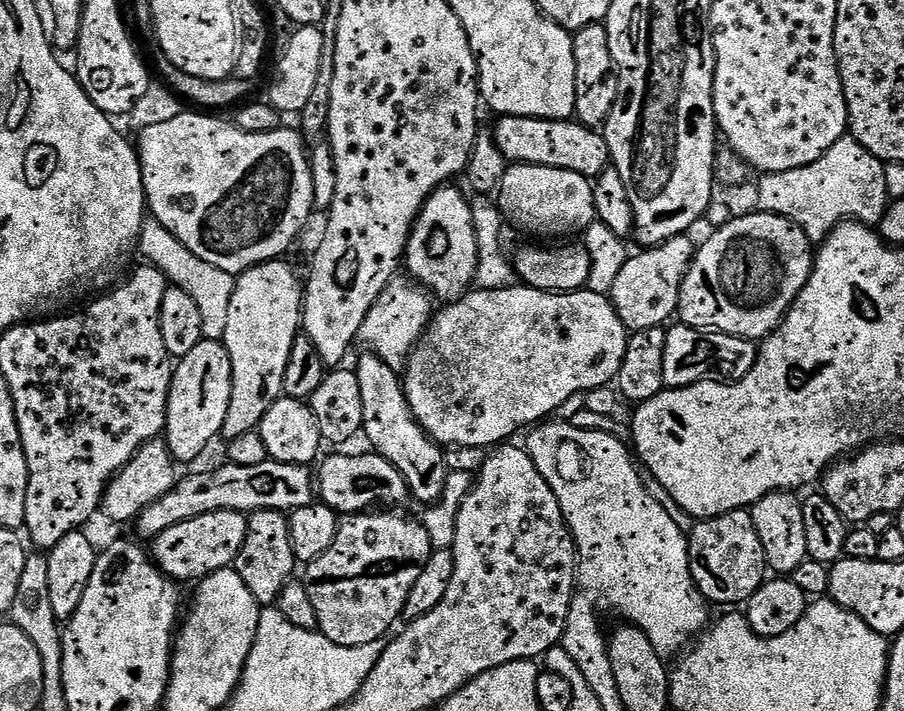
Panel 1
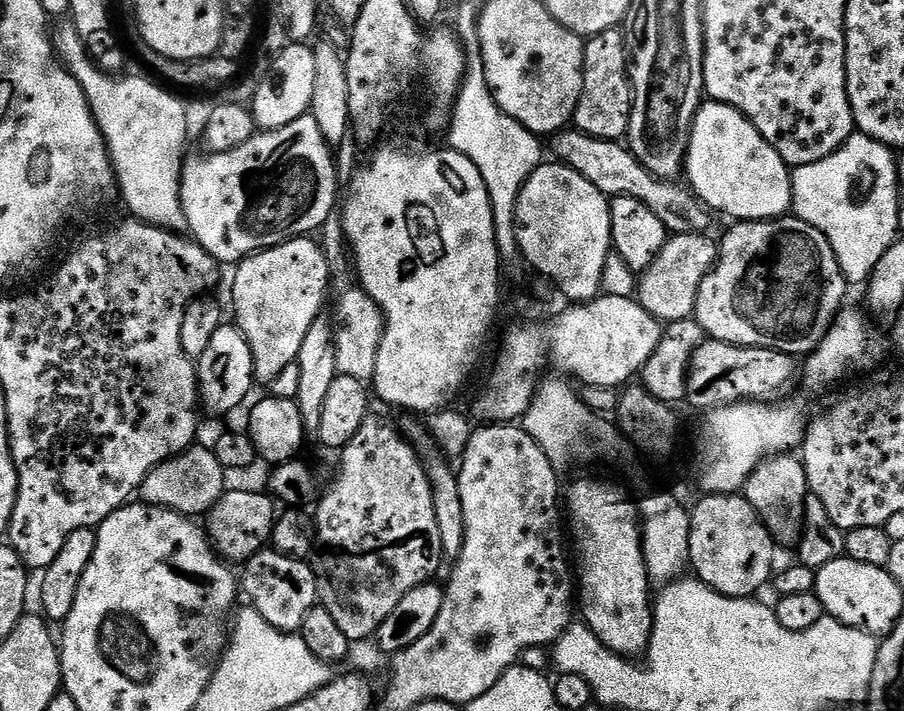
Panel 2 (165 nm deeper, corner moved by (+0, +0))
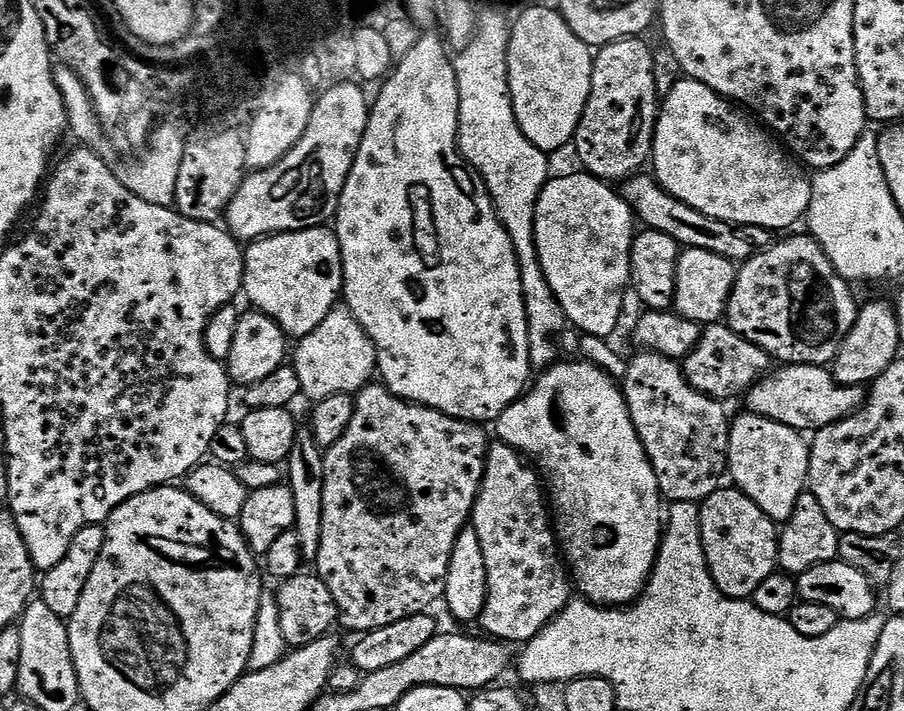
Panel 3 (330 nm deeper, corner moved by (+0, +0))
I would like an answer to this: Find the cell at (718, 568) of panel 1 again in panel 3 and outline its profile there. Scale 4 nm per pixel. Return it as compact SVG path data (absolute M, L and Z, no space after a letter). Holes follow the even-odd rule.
M720 486L700 504L700 533L708 572L718 590L733 600L747 600L765 578L777 571L780 559L778 524L745 492Z

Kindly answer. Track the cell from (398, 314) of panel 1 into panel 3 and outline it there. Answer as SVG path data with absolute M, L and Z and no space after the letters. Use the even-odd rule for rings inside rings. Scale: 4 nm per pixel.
M346 306L332 308L330 314L326 314L326 318L322 318L322 322L318 322L318 326L314 326L314 330L310 330L310 334L299 337L297 344L300 345L297 348L295 345L294 348L294 356L296 352L294 367L298 374L300 391L305 401L308 399L308 402L315 402L322 398L330 398L330 394L342 394L343 392L355 394L361 388L365 388L377 375L378 365L374 342Z

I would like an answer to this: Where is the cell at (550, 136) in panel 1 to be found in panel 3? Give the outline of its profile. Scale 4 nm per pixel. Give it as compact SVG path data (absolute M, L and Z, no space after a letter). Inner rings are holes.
M637 174L623 185L622 195L632 207L633 213L644 223L645 229L670 234L684 248L710 250L710 254L722 254L722 258L743 262L752 256L762 254L774 243L773 229L762 226L737 226L727 224L718 218L710 218L664 191L651 175ZM625 187L625 188L624 188Z

